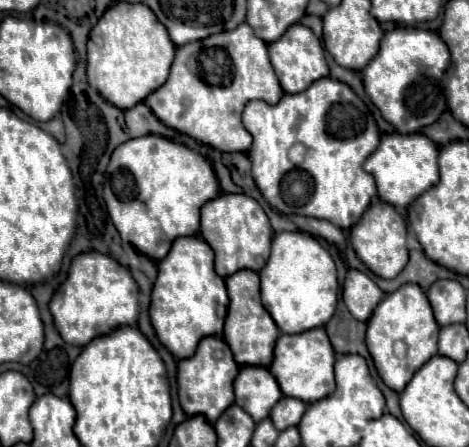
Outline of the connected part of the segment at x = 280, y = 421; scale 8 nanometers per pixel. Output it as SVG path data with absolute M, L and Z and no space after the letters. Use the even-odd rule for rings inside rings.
M283 397L273 409L271 409L271 421L273 425L277 425L277 429L287 429L289 425L299 425L303 413L305 413L307 405L303 401L291 399L291 397Z

